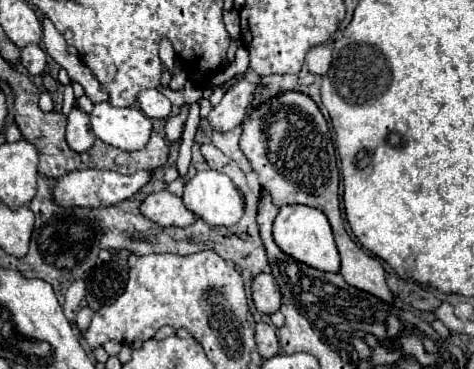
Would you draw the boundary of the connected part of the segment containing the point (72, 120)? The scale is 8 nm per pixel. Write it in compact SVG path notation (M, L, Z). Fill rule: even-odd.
M77 106L67 116L67 142L75 152L87 152L95 142L89 126L89 116Z

